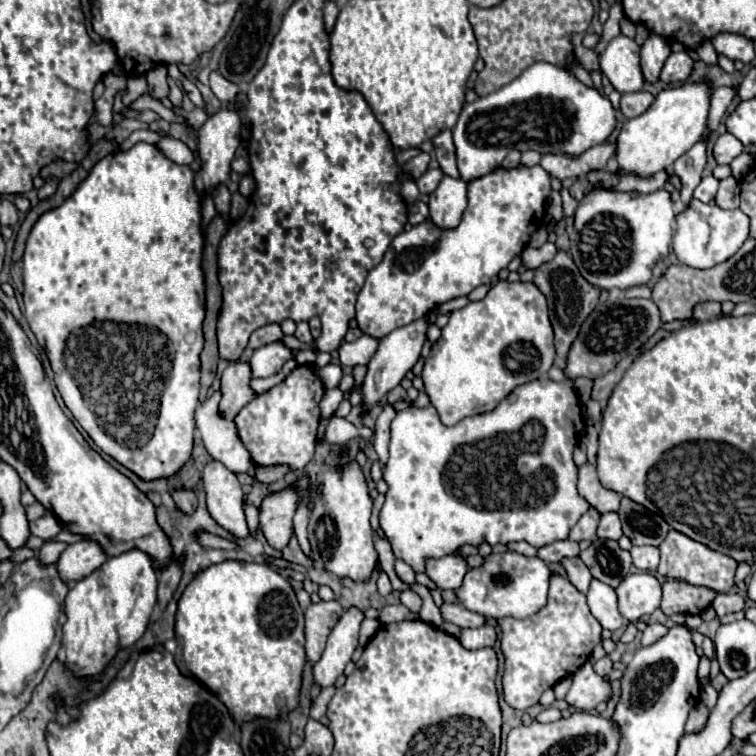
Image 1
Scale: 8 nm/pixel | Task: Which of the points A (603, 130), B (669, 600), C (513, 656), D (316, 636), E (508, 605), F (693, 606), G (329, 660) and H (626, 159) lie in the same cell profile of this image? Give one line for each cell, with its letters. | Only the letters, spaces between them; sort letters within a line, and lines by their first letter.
A
B F
C
D
E
G
H

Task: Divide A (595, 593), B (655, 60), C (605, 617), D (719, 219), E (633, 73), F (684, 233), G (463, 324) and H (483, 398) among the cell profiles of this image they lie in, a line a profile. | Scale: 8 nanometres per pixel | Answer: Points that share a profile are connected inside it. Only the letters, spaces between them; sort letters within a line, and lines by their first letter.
A C
B
D F
E
G H

